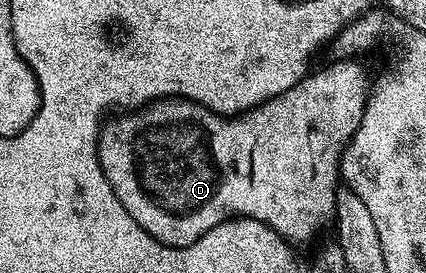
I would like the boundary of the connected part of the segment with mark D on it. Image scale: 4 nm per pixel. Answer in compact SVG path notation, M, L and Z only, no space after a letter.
M338 61L340 62L334 63L333 66L324 66L321 70L313 69L301 82L294 84L286 92L239 116L225 117L216 114L213 110L207 110L206 107L186 98L162 98L159 102L149 102L138 110L109 117L100 131L100 167L114 196L118 196L122 208L126 208L130 216L134 216L134 220L147 232L148 237L156 238L163 246L194 246L196 240L202 238L206 232L219 230L222 222L237 216L254 222L264 222L270 230L281 234L289 244L310 241L327 222L329 225L336 217L336 192L341 181L340 158L348 142L358 131L370 93L370 79L368 80L368 74L360 63L362 61Z

